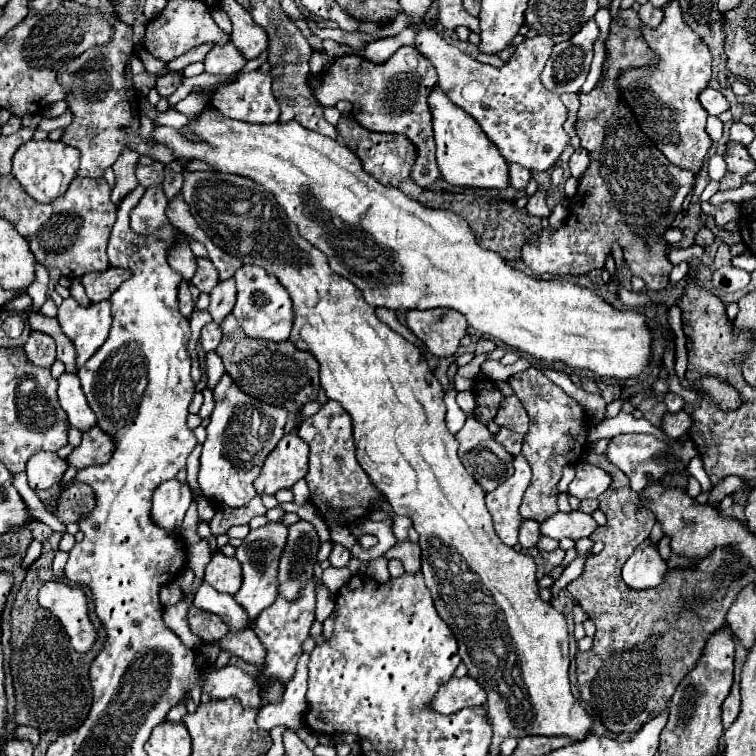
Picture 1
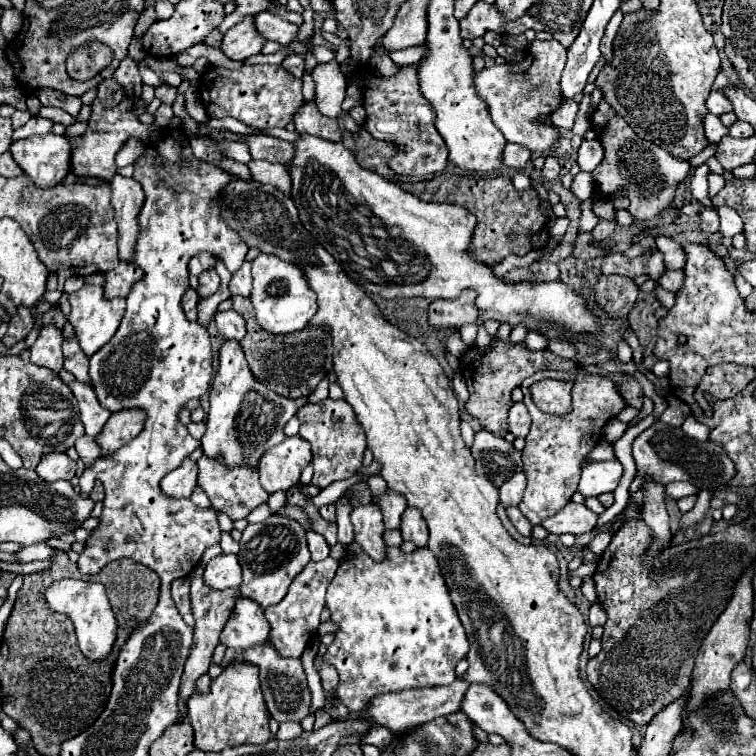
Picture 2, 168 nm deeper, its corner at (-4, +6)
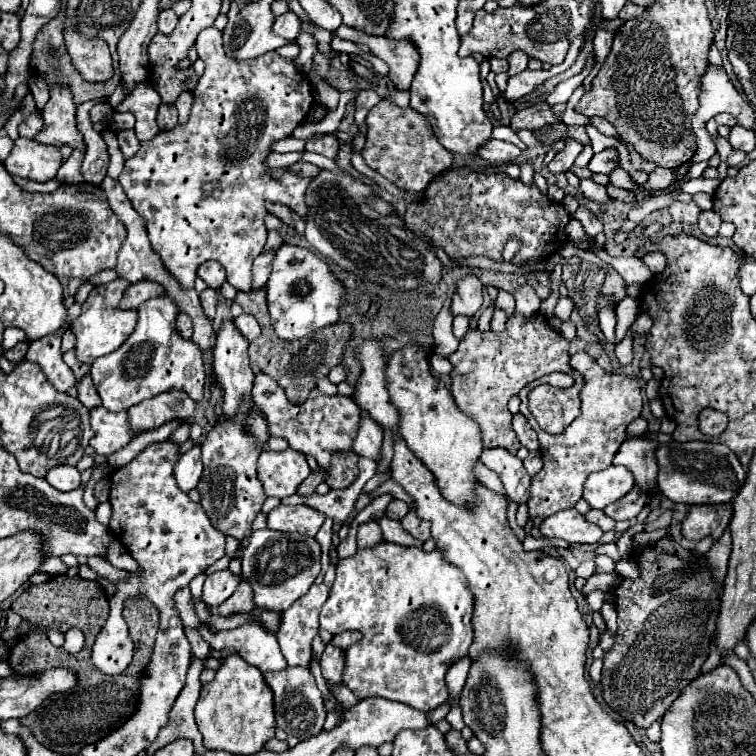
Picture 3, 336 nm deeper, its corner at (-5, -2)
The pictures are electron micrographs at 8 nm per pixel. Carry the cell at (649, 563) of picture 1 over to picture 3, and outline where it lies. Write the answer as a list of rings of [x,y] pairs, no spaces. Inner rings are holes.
[[[628,438],[620,446],[612,463],[628,468],[636,478],[636,486],[640,486],[642,490],[652,490],[656,486],[656,476],[658,476],[658,462],[654,456],[658,446],[660,442],[656,440]]]

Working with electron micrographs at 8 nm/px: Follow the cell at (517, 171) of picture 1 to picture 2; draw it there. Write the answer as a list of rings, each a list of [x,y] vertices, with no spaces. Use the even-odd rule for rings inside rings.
[[[507,144],[503,150],[503,162],[509,168],[515,170],[523,170],[527,166],[527,162],[531,160],[531,152],[527,148],[521,148],[517,144]]]

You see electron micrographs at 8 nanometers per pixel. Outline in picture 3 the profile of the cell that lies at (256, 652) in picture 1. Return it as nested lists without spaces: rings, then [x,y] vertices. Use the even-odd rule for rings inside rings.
[[[286,668],[282,672],[266,672],[264,678],[274,692],[274,712],[278,728],[282,728],[290,736],[296,736],[298,740],[310,740],[310,736],[322,732],[326,720],[324,698],[308,668]]]

